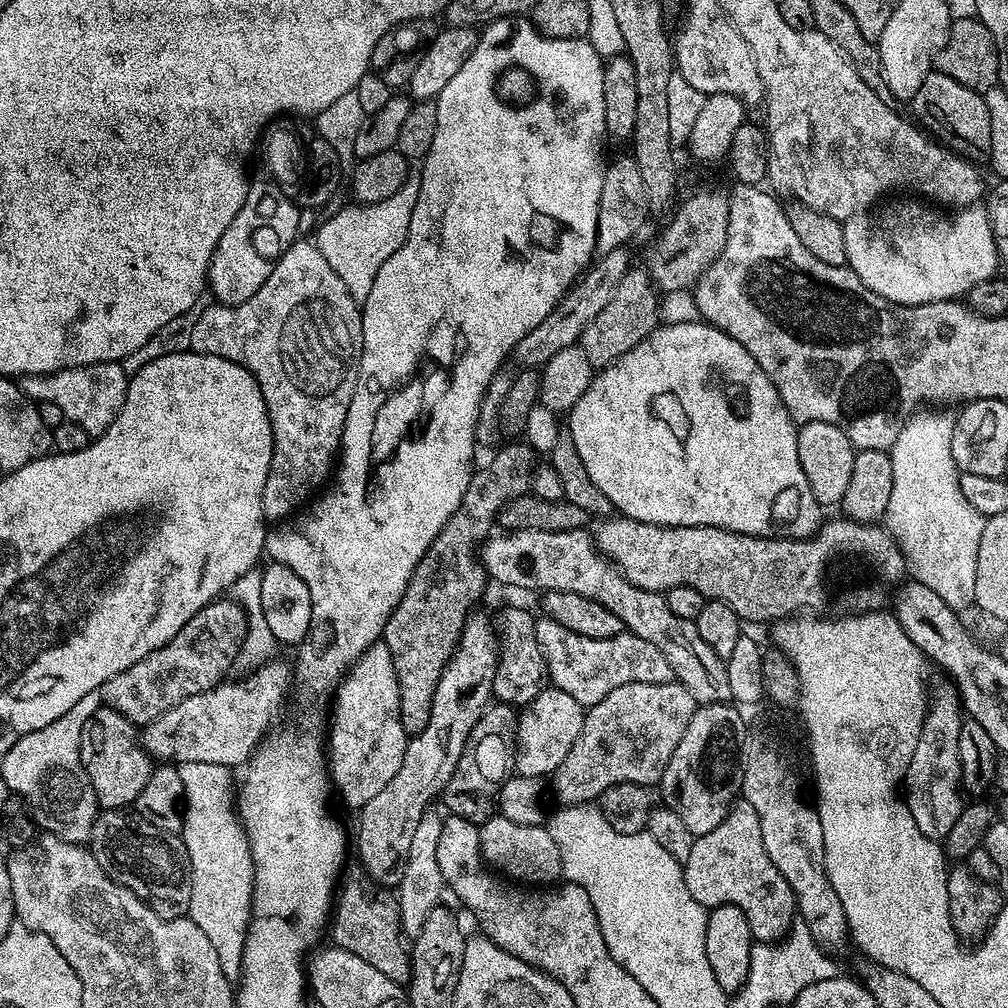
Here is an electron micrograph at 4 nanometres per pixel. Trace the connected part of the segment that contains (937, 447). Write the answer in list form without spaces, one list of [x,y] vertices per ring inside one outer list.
[[[920,410],[906,422],[890,450],[894,487],[882,524],[896,539],[911,579],[930,586],[946,606],[965,610],[975,603],[978,546],[986,518],[966,502],[960,489],[961,471],[952,453],[955,425],[956,416],[948,410]]]

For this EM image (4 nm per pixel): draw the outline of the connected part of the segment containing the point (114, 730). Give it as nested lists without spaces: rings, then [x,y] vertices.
[[[101,706],[82,730],[80,753],[82,766],[90,778],[90,786],[94,786],[96,802],[101,809],[127,809],[135,805],[154,767],[152,757],[140,744],[137,725],[118,714],[118,710]]]

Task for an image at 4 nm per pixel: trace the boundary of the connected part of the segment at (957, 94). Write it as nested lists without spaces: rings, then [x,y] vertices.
[[[933,70],[928,73],[926,82],[922,82],[922,90],[914,94],[910,108],[913,112],[911,115],[923,131],[965,160],[981,162],[980,160],[987,161],[991,157],[990,110],[986,110],[983,95],[970,86],[962,86],[962,82],[954,82],[954,78]]]

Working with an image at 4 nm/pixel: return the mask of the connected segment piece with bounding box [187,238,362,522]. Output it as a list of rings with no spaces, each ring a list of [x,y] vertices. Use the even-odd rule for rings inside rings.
[[[300,238],[280,255],[270,278],[266,278],[254,298],[233,305],[212,302],[193,322],[192,330],[187,333],[191,351],[226,358],[242,366],[256,379],[262,390],[274,434],[270,474],[266,476],[266,486],[262,492],[265,521],[280,522],[291,517],[299,509],[296,507],[324,479],[327,481],[333,475],[340,439],[346,426],[346,414],[350,410],[360,373],[360,310],[361,305],[350,298],[350,290],[346,290],[346,286],[342,286],[342,278],[338,278],[338,274],[330,270],[330,262],[322,258],[315,243]]]

